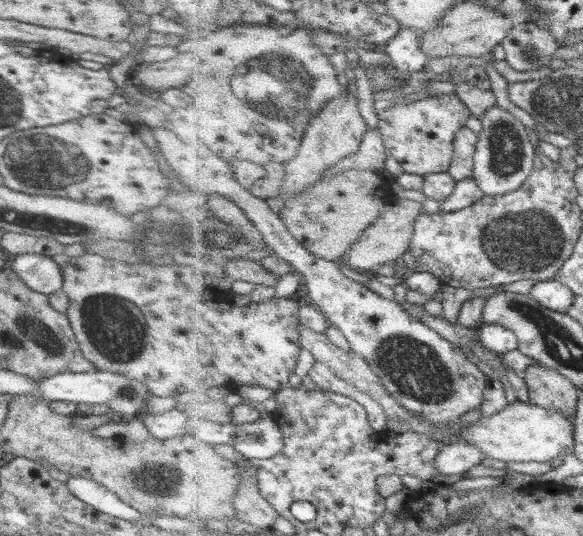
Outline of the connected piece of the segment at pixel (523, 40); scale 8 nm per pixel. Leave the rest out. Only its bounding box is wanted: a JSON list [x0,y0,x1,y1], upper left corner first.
[501,20,561,72]

